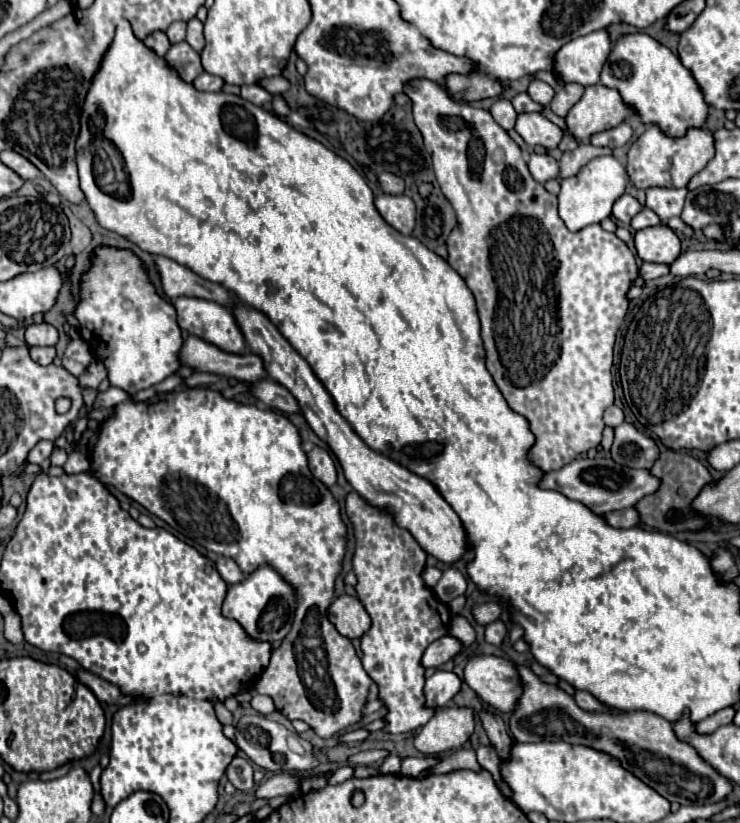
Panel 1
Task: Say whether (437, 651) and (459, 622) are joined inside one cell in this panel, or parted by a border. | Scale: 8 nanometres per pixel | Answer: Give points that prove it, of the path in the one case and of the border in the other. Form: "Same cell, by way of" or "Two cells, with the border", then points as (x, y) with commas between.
Two cells, with the border (447, 635), (453, 636), (454, 638), (456, 638), (456, 640), (460, 640), (464, 648)

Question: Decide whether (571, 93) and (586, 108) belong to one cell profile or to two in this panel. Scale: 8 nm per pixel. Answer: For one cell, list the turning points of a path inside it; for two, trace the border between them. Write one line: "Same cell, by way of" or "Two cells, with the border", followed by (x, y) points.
Two cells, with the border (565, 119), (568, 115), (568, 112), (582, 99), (582, 96), (585, 92), (585, 87)

